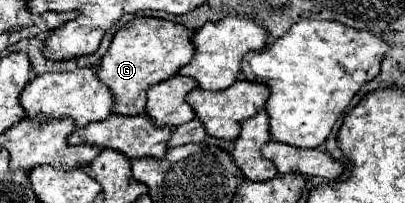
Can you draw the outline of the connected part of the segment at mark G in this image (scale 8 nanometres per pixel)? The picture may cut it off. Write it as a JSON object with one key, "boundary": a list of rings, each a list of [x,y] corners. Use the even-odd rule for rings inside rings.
{"boundary":[[[137,18],[115,32],[107,54],[103,56],[97,74],[115,96],[115,110],[123,116],[135,116],[145,112],[147,90],[165,78],[171,78],[183,68],[195,54],[193,46],[195,30],[183,24],[175,24],[161,18]]]}

